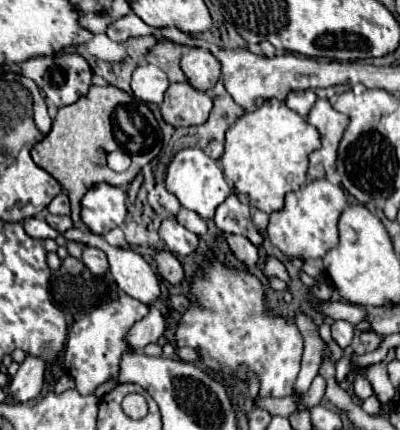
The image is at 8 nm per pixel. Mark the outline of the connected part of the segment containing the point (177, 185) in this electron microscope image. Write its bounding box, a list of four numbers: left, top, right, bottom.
[165,148,231,220]

